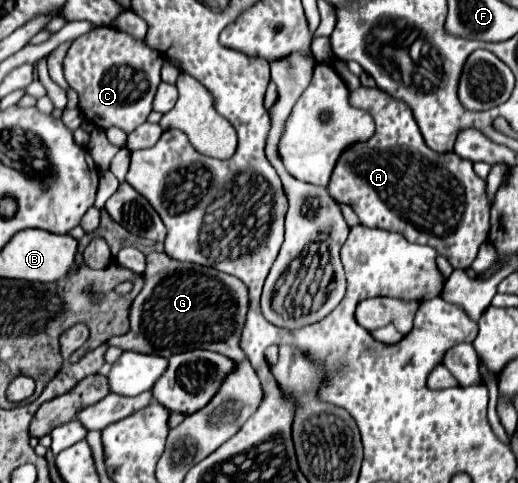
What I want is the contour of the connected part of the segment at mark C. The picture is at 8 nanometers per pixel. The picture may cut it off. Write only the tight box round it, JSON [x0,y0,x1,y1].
[63,26,163,134]

